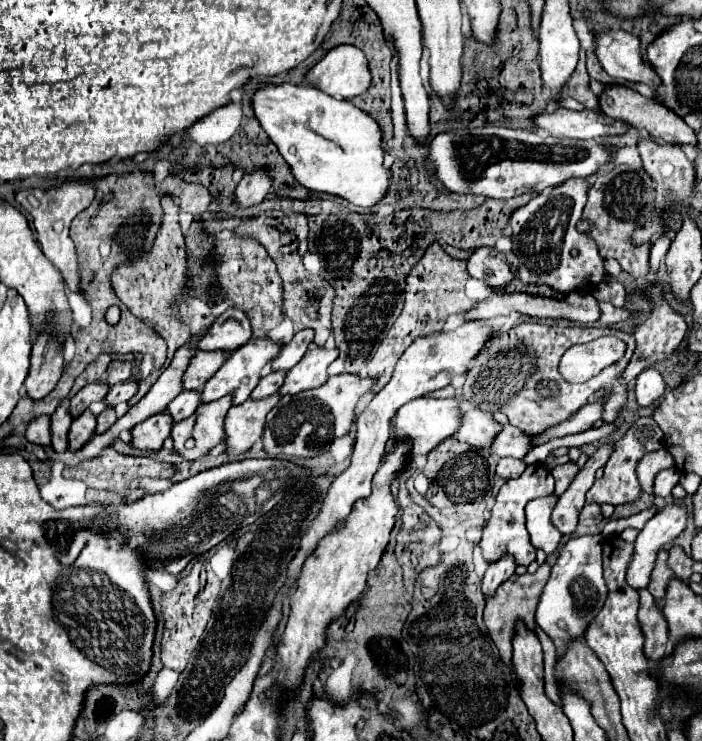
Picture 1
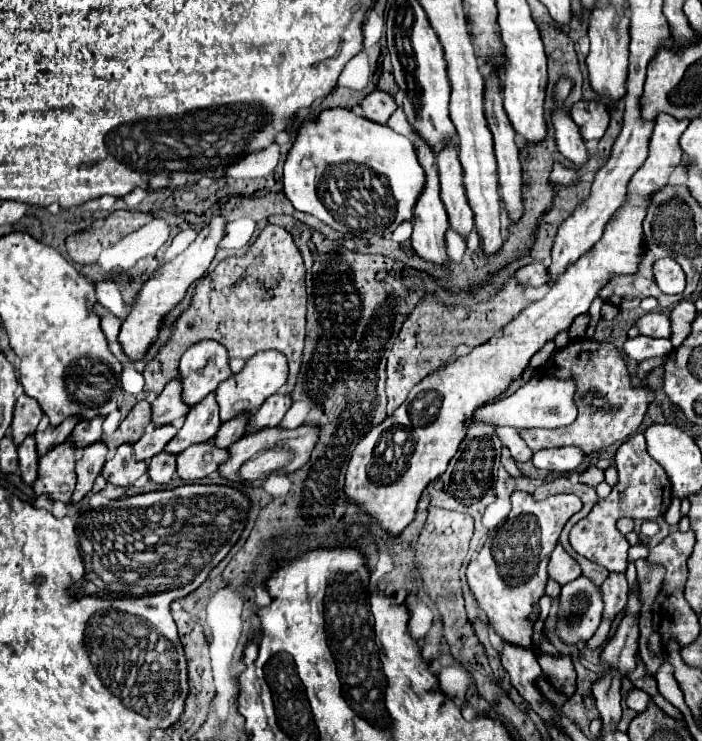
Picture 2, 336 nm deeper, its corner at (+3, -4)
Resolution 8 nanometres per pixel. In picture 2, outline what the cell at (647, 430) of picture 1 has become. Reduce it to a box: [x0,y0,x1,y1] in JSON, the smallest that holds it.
[569,433,671,573]

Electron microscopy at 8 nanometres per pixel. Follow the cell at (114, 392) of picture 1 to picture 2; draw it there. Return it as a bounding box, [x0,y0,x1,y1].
[71,417,103,447]

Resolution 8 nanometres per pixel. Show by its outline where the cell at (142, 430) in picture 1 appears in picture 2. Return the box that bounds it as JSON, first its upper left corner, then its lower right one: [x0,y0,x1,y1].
[101,445,147,487]

